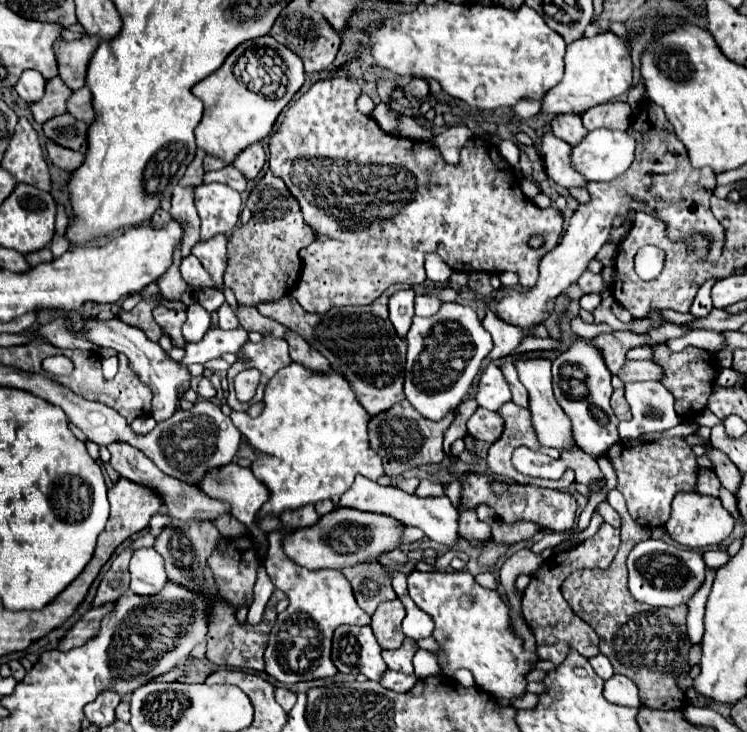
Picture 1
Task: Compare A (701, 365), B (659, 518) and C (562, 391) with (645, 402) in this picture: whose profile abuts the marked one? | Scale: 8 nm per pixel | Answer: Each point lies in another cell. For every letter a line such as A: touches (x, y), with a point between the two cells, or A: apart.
A: touches (673, 400)
B: touches (629, 438)
C: touches (618, 430)

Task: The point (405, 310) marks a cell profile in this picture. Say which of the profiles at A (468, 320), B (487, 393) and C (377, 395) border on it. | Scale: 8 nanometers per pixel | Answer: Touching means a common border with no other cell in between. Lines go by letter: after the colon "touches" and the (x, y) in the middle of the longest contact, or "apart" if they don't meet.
A: touches (409, 327)
B: apart
C: touches (388, 312)

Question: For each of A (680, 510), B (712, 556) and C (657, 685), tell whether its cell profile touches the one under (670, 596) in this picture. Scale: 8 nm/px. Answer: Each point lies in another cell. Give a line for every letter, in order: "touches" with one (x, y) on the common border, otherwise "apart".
A: touches (685, 547)
B: touches (703, 558)
C: touches (630, 590)

